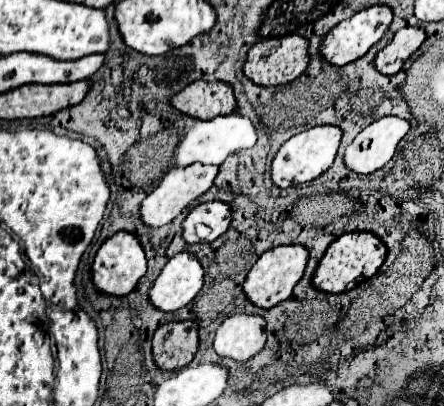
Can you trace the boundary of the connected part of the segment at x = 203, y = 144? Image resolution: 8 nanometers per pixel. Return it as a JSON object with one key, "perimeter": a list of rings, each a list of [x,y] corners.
{"perimeter":[[[236,112],[228,114],[228,116],[216,116],[212,120],[196,120],[196,124],[180,138],[180,144],[174,152],[174,164],[178,168],[190,166],[194,162],[218,166],[226,160],[228,154],[234,154],[244,148],[252,148],[256,144],[256,138],[258,136],[256,136],[254,124]]]}

